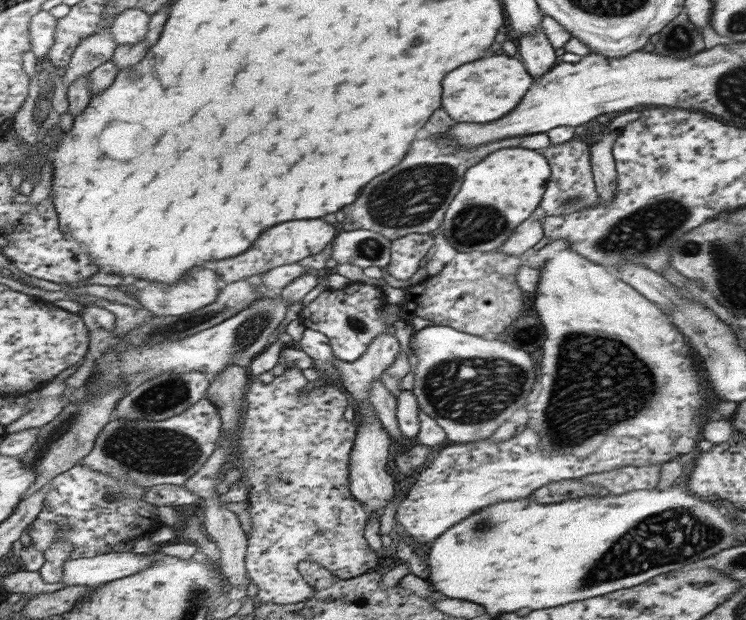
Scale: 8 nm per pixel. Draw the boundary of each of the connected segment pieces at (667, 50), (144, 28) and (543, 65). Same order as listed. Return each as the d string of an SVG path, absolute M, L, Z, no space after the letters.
M681 10L667 25L657 33L659 38L655 44L655 52L665 56L691 56L693 52L703 50L701 32L695 29L695 25L689 22L685 10Z
M129 8L116 16L113 35L118 45L137 44L148 36L152 16L145 9Z
M543 26L531 36L521 35L519 44L519 54L535 80L543 78L559 62L559 57L555 54L556 48L553 48L551 40L547 38Z

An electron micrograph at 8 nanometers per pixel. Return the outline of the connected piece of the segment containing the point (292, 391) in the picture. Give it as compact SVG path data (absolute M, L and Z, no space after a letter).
M293 367L292 369L286 370L285 374L274 377L274 380L268 384L257 380L251 380L249 384L249 390L245 394L245 418L240 425L240 434L238 435L238 449L240 454L234 463L228 464L221 470L222 488L226 490L228 488L241 488L241 484L248 485L249 494L248 502L250 505L249 514L251 516L252 528L249 532L249 546L247 548L246 556L246 568L248 571L248 576L252 581L252 590L257 594L261 600L275 604L299 604L299 602L305 602L315 594L317 594L317 589L313 585L309 584L304 580L304 577L300 574L298 565L301 561L309 559L309 561L317 561L323 567L327 568L334 580L349 580L355 579L359 576L368 574L374 571L375 566L379 564L379 556L377 552L369 546L367 538L365 538L365 526L369 520L367 508L359 500L356 500L352 494L352 478L350 476L350 459L353 453L354 445L356 444L356 438L359 430L360 423L354 421L349 422L345 420L345 410L347 410L347 396L349 394L346 392L344 386L336 386L325 384L312 389L308 392L303 392L303 386L307 386L307 377L303 374L301 368Z

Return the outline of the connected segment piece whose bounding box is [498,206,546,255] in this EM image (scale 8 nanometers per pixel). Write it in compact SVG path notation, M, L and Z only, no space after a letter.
M540 206L539 210L529 220L525 220L525 224L521 224L521 228L516 229L517 236L511 236L505 245L498 250L507 253L507 255L520 255L531 250L545 236L543 230L543 218L545 217L545 211Z

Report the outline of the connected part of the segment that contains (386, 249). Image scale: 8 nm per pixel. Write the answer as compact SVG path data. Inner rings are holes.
M367 230L341 231L333 240L333 259L339 264L353 264L361 270L387 268L392 260L393 241L385 235Z

